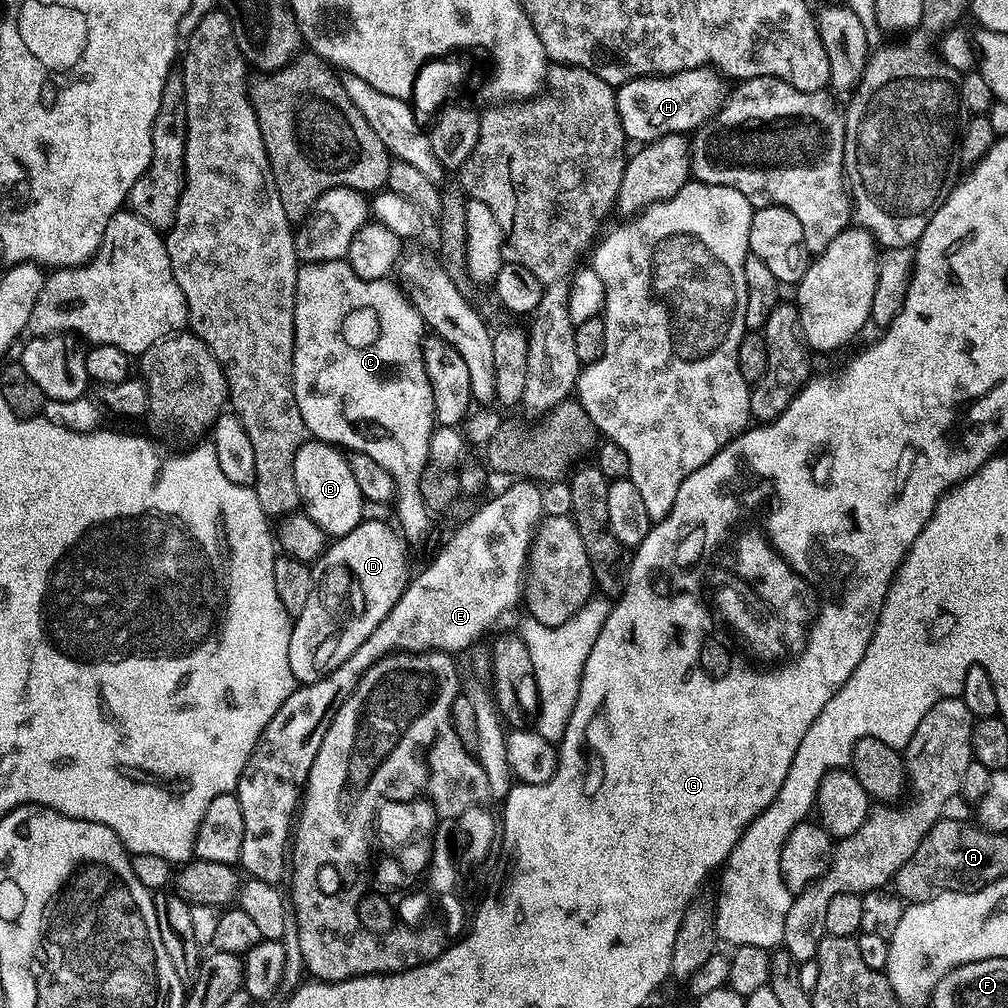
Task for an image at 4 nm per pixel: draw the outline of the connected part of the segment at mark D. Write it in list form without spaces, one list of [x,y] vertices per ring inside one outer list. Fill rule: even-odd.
[[[365,518],[358,526],[354,526],[354,530],[350,530],[350,534],[335,537],[325,547],[323,556],[311,565],[314,590],[310,590],[310,599],[302,614],[294,617],[288,651],[290,670],[300,684],[313,684],[338,670],[338,666],[342,666],[342,662],[346,662],[346,658],[350,658],[350,654],[354,654],[354,650],[358,650],[358,646],[362,646],[370,634],[374,634],[378,622],[390,614],[394,602],[398,602],[408,587],[410,571],[408,552],[404,549],[405,537],[393,528],[380,520]]]

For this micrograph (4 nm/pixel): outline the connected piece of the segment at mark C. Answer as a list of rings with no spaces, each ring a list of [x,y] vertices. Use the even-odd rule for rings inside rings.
[[[347,259],[331,260],[330,262],[318,262],[317,264],[304,264],[296,273],[296,305],[294,306],[294,362],[292,363],[292,385],[294,386],[294,394],[296,395],[296,401],[298,402],[298,410],[302,414],[302,422],[304,423],[304,431],[309,437],[321,440],[327,444],[334,444],[341,449],[347,450],[349,453],[361,452],[366,454],[370,458],[374,458],[374,462],[378,462],[378,466],[382,466],[382,470],[386,470],[394,478],[396,483],[396,498],[394,501],[394,509],[396,508],[396,516],[400,519],[399,527],[403,529],[409,537],[416,536],[419,532],[424,532],[428,528],[428,519],[430,519],[430,513],[426,505],[423,504],[422,494],[419,492],[419,480],[422,478],[423,470],[430,464],[428,459],[428,450],[430,444],[430,438],[432,437],[432,429],[436,424],[436,411],[434,410],[434,396],[430,390],[430,384],[426,378],[426,372],[424,370],[424,363],[422,362],[422,354],[420,345],[424,343],[426,335],[426,325],[423,318],[418,314],[418,310],[414,310],[414,306],[408,300],[407,296],[400,291],[399,287],[391,279],[385,278],[378,281],[363,281],[362,278],[358,278],[357,274],[354,274],[354,270],[351,269]]]

